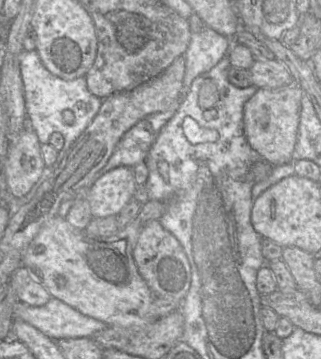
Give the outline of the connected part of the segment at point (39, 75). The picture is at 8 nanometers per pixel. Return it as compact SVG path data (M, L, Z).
M36 49L32 51L23 50L19 55L21 78L23 82L25 109L27 116L27 128L35 131L41 144L49 143L53 132L64 133L59 124L63 120L66 110L79 110L84 114L85 107L94 117L98 113L102 100L93 95L87 88L85 76L73 80L63 80L46 69Z

